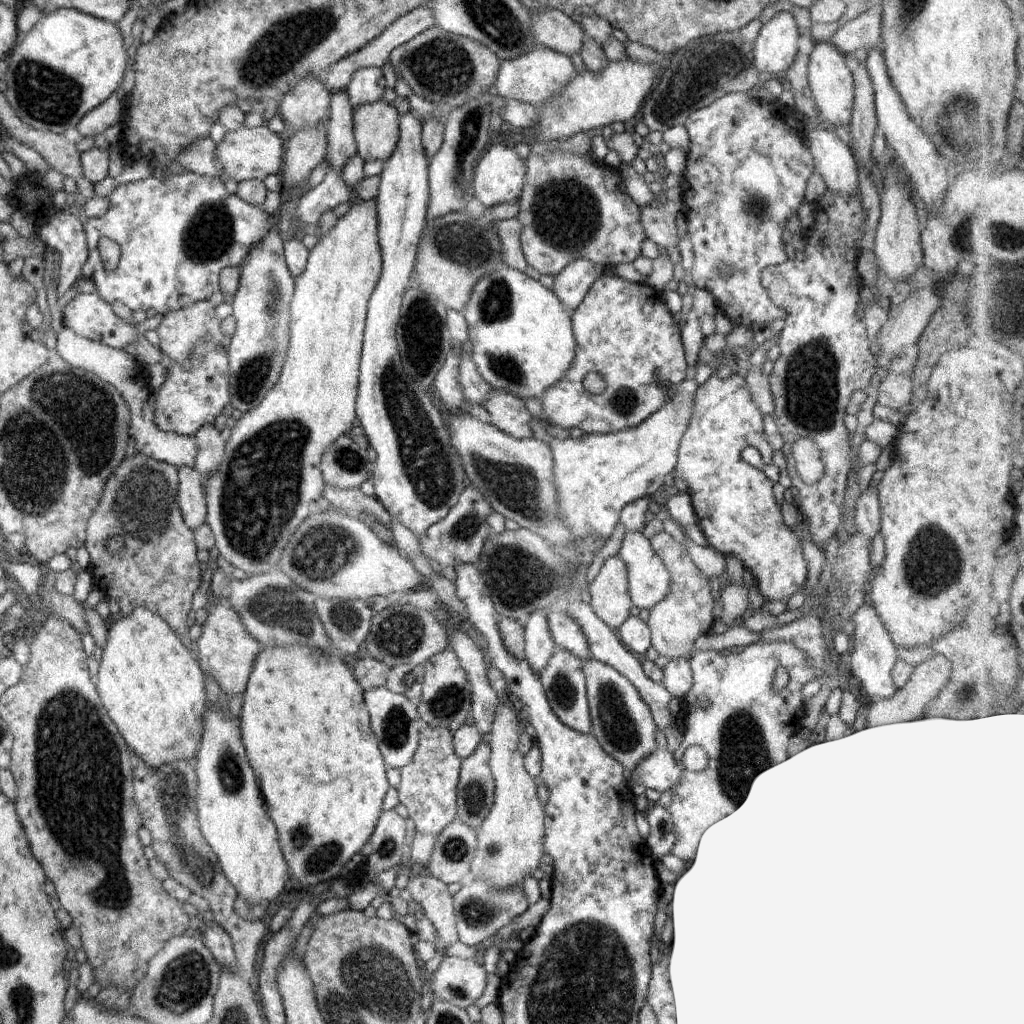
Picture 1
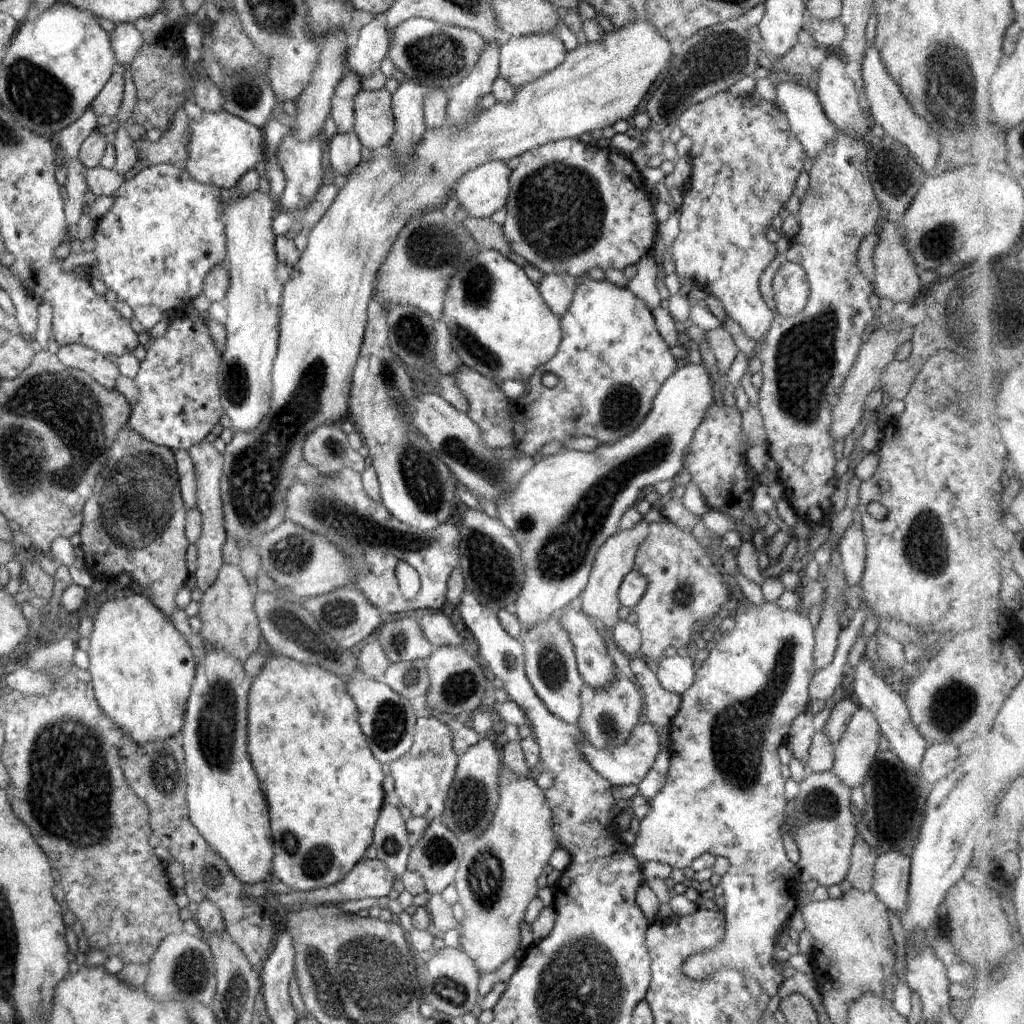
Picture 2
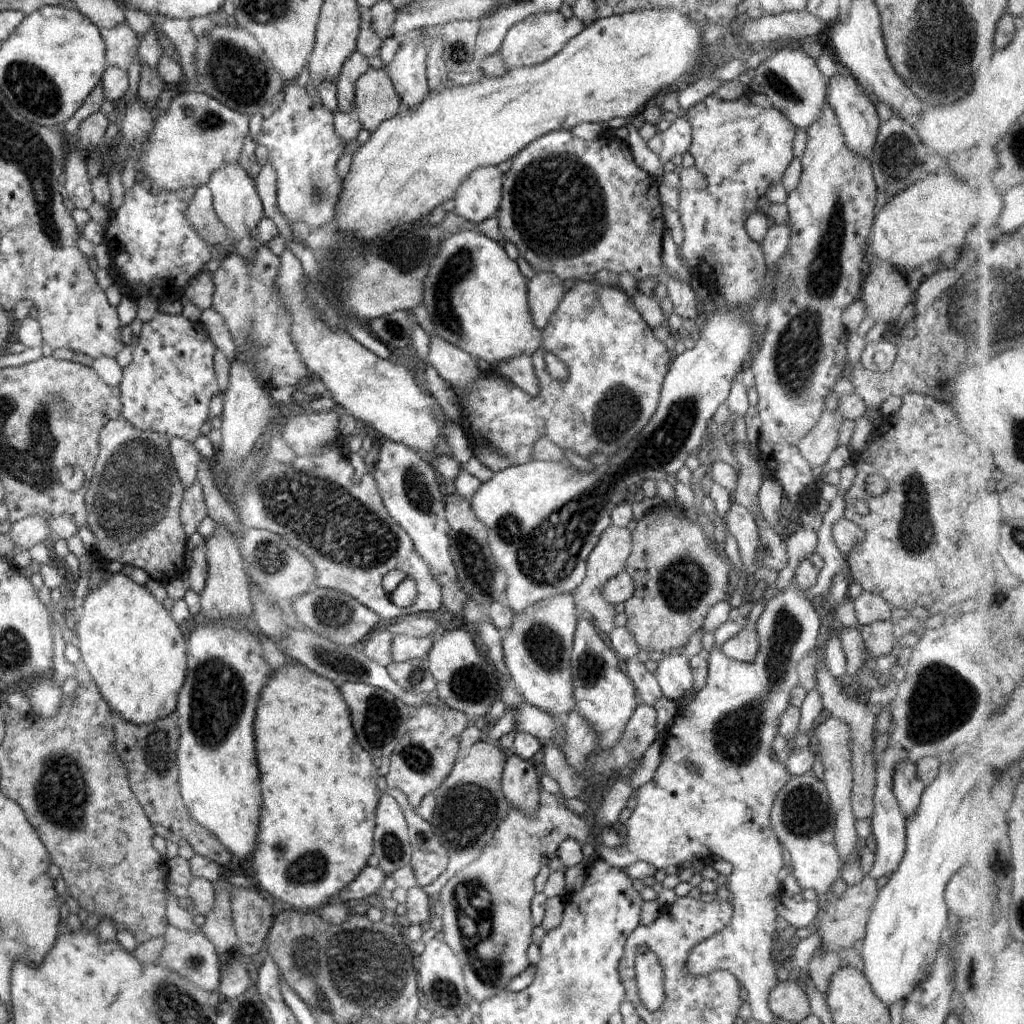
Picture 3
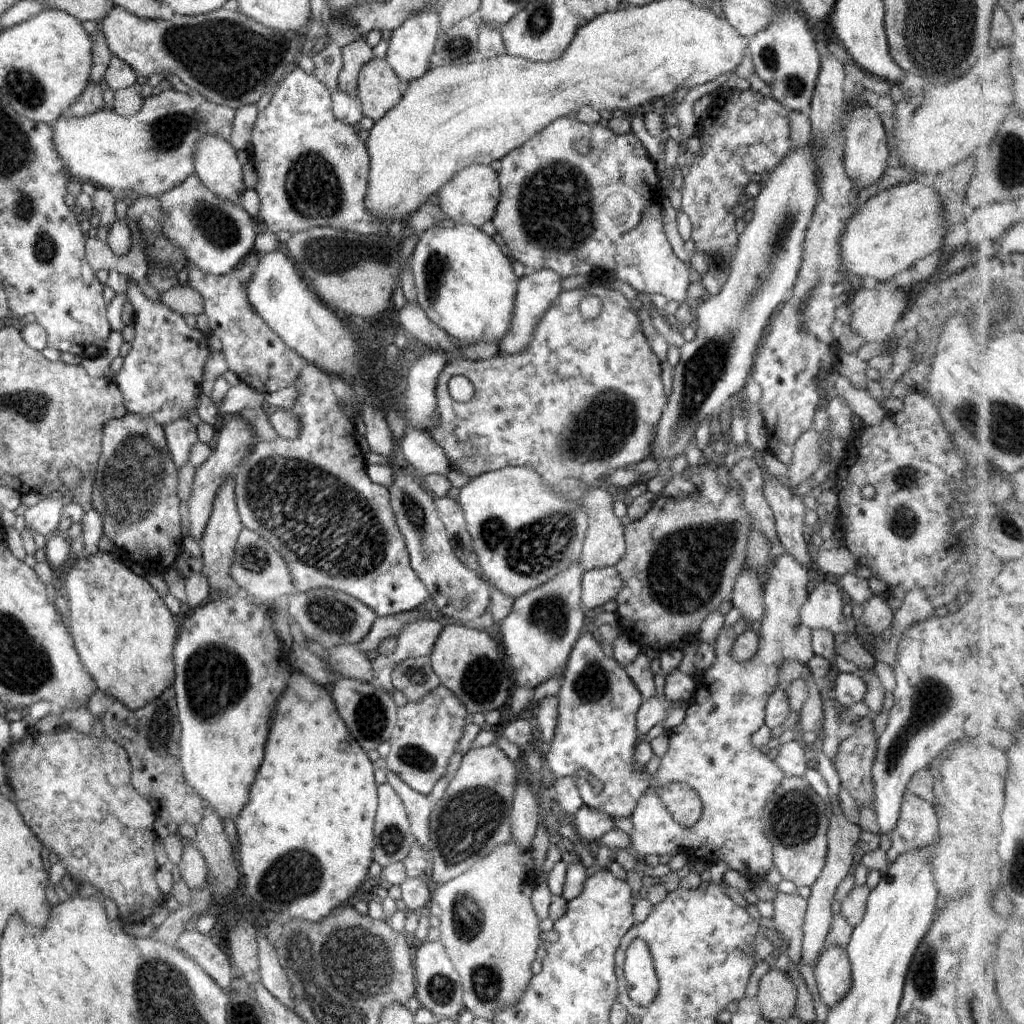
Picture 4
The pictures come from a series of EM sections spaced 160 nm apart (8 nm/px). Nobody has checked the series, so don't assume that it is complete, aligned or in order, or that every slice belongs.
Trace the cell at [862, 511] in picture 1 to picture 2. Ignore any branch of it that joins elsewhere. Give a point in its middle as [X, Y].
[853, 549]

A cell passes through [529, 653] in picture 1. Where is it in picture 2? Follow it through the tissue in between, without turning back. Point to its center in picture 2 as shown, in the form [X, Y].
[572, 503]

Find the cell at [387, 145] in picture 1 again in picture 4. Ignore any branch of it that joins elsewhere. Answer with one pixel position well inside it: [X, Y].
[380, 90]

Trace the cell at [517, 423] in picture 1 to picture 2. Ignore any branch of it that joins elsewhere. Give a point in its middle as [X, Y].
[490, 408]

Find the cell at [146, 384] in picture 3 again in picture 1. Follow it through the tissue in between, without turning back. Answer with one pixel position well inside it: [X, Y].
[193, 396]

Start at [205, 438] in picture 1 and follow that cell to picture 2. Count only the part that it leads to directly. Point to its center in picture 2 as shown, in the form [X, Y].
[208, 461]

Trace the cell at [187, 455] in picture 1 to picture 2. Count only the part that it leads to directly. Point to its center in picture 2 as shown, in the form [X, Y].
[75, 356]

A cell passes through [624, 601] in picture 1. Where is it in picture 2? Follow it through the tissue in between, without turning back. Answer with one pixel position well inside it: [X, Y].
[616, 559]

